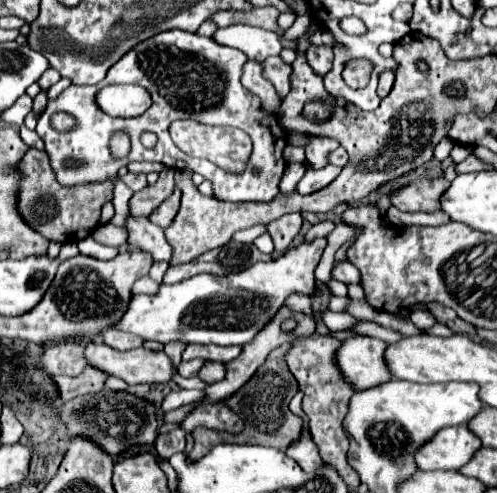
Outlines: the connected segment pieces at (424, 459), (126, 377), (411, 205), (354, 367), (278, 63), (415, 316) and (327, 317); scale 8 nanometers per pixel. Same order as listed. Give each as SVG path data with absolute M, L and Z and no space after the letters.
M466 424L448 426L414 452L414 462L418 470L458 470L478 448L480 440Z
M104 342L86 344L86 362L108 376L122 378L126 384L152 384L152 382L168 382L174 368L170 358L164 352L152 352L144 348L136 350L114 350Z
M440 176L440 178L418 178L412 184L390 192L390 202L398 210L404 212L436 212L438 210L438 198L442 192L450 186L450 182Z
M368 336L344 338L334 354L334 362L342 372L342 378L356 392L360 392L392 380L382 360L384 350L386 342L378 338L368 338Z
M270 56L262 62L262 76L276 88L276 94L280 98L286 98L286 94L290 92L290 66L286 66L278 56Z
M414 310L414 312L410 314L410 320L412 320L418 328L422 328L422 330L428 330L428 328L432 328L432 326L436 324L434 316L432 316L428 310Z
M324 310L322 314L320 314L320 320L328 326L328 330L344 330L346 326L350 326L350 324L354 324L354 320L348 316L348 314L334 314L334 312L330 312L330 310Z

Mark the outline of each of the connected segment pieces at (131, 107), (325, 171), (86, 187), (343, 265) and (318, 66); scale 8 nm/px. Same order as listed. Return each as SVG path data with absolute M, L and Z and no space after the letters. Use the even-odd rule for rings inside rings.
M116 84L116 86L106 86L96 94L98 106L110 114L110 116L140 116L144 114L152 100L148 90L142 86L130 86L130 84Z
M326 166L326 168L320 168L320 170L308 168L308 172L304 174L304 178L298 182L296 192L300 192L300 194L312 194L312 192L328 186L340 174L340 170L342 168L338 168L338 166Z
M30 148L24 158L18 162L18 172L22 172L22 180L16 194L16 210L20 212L22 220L42 234L50 242L80 242L86 238L100 220L100 208L106 200L112 198L112 184L110 182L94 182L94 184L78 184L74 188L62 186L54 170L48 162L48 154Z
M342 260L342 262L338 262L338 264L334 266L332 278L334 278L334 280L340 280L340 282L344 282L344 284L348 284L348 282L358 284L358 282L360 282L360 272L358 272L358 268L356 268L354 264L350 264L348 260Z
M310 46L306 52L306 60L318 76L326 76L332 70L332 48L330 46Z

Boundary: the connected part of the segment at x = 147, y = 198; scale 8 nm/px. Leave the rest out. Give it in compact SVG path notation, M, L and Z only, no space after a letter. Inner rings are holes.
M164 168L154 186L146 186L130 200L130 212L134 216L150 216L174 190L174 170Z

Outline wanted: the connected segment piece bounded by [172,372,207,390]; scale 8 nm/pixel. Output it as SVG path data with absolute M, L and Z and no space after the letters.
M177 372L174 373L172 381L183 389L203 390L207 386L207 384L204 383L198 376L192 378L183 378Z

